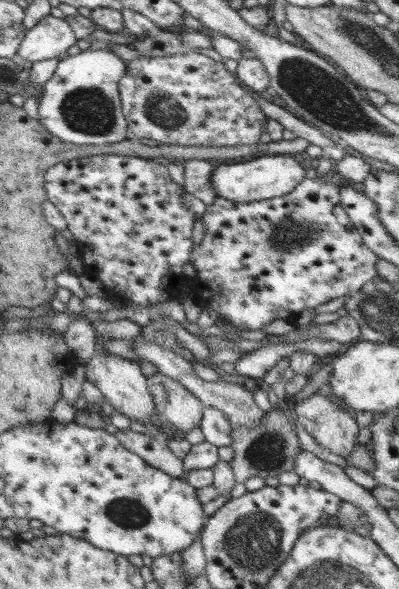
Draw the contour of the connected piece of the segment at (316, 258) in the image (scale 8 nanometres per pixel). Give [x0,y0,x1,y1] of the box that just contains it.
[190,156,379,334]

